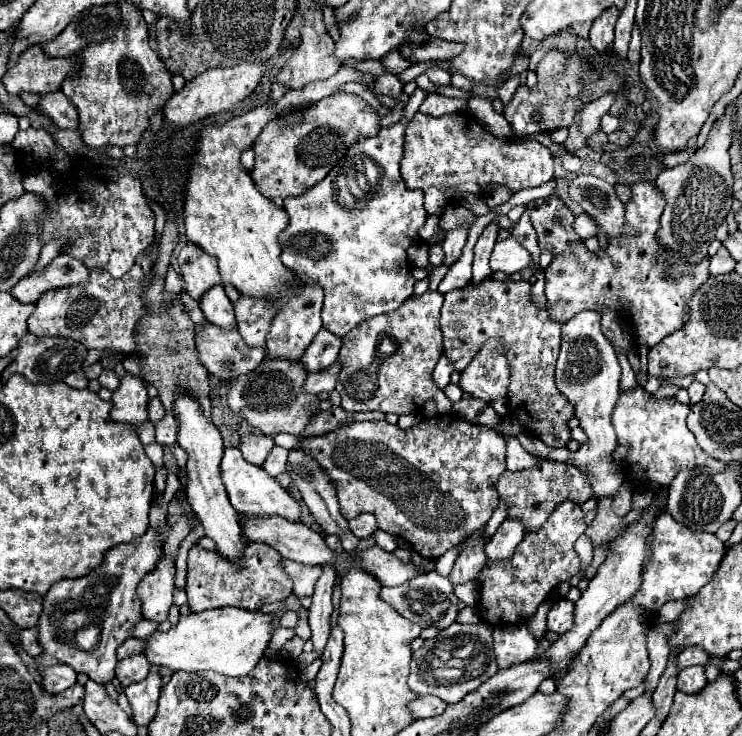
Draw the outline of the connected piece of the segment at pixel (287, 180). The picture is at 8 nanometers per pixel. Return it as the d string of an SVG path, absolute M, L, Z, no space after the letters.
M335 93L321 99L307 109L293 111L269 121L253 143L255 167L251 177L267 199L303 195L317 185L337 161L345 155L347 147L359 135L373 137L379 133L379 115L361 97L351 93Z

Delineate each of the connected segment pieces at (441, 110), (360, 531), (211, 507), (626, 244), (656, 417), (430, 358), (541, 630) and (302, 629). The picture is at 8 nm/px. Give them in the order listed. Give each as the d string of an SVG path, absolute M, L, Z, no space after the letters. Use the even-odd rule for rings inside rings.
M431 93L425 97L425 101L419 105L419 113L431 115L431 117L441 117L447 113L455 113L455 111L463 111L467 107L465 99L449 99L445 95L437 95Z
M361 513L359 517L349 521L349 531L355 533L359 539L369 537L375 529L377 529L377 521L375 521L373 513Z
M179 393L179 399L175 399L175 413L177 413L177 425L179 425L177 443L189 453L189 461L187 461L189 483L185 487L189 505L193 507L195 515L201 519L205 527L205 535L217 543L217 551L235 563L241 557L245 543L241 541L239 515L235 515L235 509L231 507L227 499L221 473L219 473L219 463L223 457L223 449L225 449L221 433L211 421L207 421L207 417L201 411L199 401L195 401L189 395Z
M635 183L631 187L633 197L625 205L627 233L611 241L607 249L597 255L587 251L583 243L577 243L569 255L555 257L545 269L545 295L549 317L565 323L573 315L585 309L611 307L615 311L627 311L637 333L637 345L657 345L663 337L671 335L687 317L687 301L709 277L709 259L691 265L687 259L679 259L673 251L661 251L655 233L659 229L659 217L665 207L665 199L655 183Z
M641 387L620 394L617 407L613 411L613 427L617 433L617 445L629 447L625 471L637 473L633 475L635 481L649 481L667 487L673 481L673 477L683 469L709 467L715 473L723 471L725 463L709 457L697 445L695 435L685 425L687 415L689 405L683 405L677 399L655 399Z
M439 291L413 295L397 311L377 315L343 337L339 353L343 369L335 389L341 393L341 405L345 411L405 415L419 411L427 401L435 401L441 413L451 411L453 403L431 379L433 367L443 355L443 333L439 329L441 305L443 295Z
M543 601L535 613L535 617L529 619L527 627L529 627L529 633L535 637L535 639L541 639L545 635L545 617L547 617L547 611L551 609L551 603L549 601Z
M307 609L299 611L299 625L295 627L295 631L303 641L307 641L311 637L311 629L309 629L309 623L307 623Z

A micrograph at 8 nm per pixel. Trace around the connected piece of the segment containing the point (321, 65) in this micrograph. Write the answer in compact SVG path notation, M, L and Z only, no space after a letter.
M311 11L311 15L305 17L303 29L301 29L301 45L295 49L295 53L291 55L291 59L283 65L283 69L275 75L275 81L289 87L289 89L303 89L307 83L313 81L323 81L329 79L331 75L335 75L341 69L341 61L335 57L335 43L331 39L331 35L325 29L323 23L323 15L321 11Z

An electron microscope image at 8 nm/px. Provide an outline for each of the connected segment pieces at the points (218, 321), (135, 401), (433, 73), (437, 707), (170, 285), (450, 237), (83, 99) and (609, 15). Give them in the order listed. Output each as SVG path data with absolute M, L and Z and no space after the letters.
M213 287L211 291L207 291L201 301L199 307L207 319L207 323L223 327L223 329L233 329L237 327L235 323L235 313L233 313L233 303L229 301L229 297L225 295L223 287Z
M125 375L121 379L119 389L113 391L111 417L113 421L131 425L137 431L139 425L149 421L147 403L149 403L149 397L147 397L147 389L141 383L141 379L133 375Z
M431 65L425 73L427 73L427 77L429 77L429 81L431 81L433 85L445 87L445 85L449 85L449 81L451 81L451 73L447 73L447 71L443 71L443 69L435 67L435 65Z
M425 695L425 697L415 699L409 707L411 707L411 711L413 711L413 715L415 715L417 719L423 719L423 717L441 715L441 713L447 709L447 703L443 703L443 699L439 699L439 697Z
M169 267L167 275L165 275L165 291L171 293L171 295L179 295L183 291L183 285L181 285L181 277Z
M459 227L459 229L453 229L453 231L445 233L445 239L441 243L441 247L445 251L443 265L451 267L461 257L461 249L463 249L465 241L467 241L467 229L465 227Z
M127 1L117 3L123 23L115 35L105 43L93 43L77 53L81 69L77 77L69 77L61 91L75 105L79 113L79 133L87 147L127 147L143 141L143 133L149 127L149 117L163 111L165 101L175 93L171 73L163 61L149 47L149 33L143 15Z
M611 7L599 19L593 21L593 27L591 27L591 33L589 33L589 41L591 41L591 45L593 45L593 49L597 53L605 53L611 47L613 29L615 29L617 17L619 17L619 11L615 7Z

